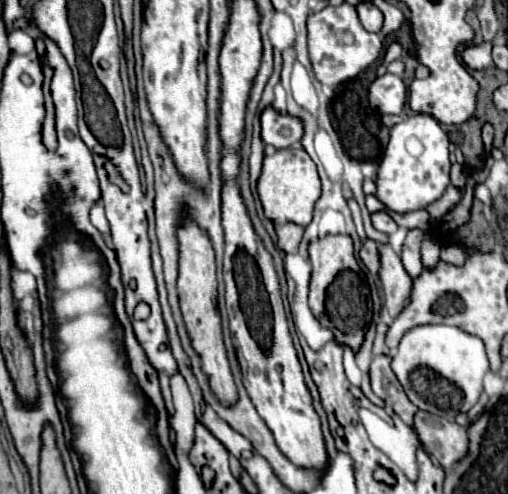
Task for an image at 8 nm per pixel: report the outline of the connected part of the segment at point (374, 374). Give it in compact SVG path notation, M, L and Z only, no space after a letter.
M378 355L372 359L370 365L370 381L372 381L372 391L394 409L394 413L408 425L414 427L414 415L418 411L416 405L410 403L406 397L402 385L398 383L396 375L390 369L390 357L388 355Z

